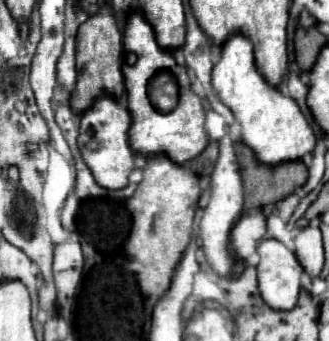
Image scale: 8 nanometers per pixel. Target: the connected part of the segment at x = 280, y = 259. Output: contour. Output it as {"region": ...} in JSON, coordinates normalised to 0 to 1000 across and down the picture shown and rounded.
{"region":[[[799,701],[781,718],[787,865],[830,906],[891,906],[915,853],[921,783],[891,736],[842,701]]]}

